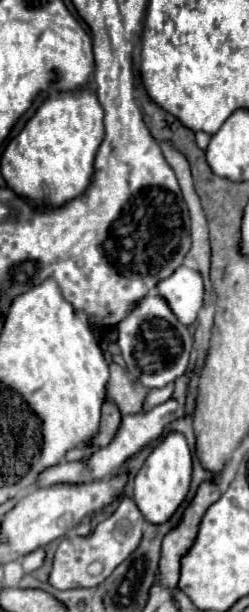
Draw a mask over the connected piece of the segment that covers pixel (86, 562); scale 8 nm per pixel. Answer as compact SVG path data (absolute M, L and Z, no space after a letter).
M123 496L117 510L103 522L97 524L97 528L85 536L71 536L63 540L55 554L55 564L49 574L49 584L57 590L71 590L71 588L87 588L101 584L141 542L145 530L145 518L137 504Z

